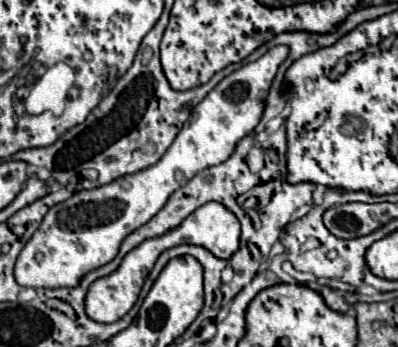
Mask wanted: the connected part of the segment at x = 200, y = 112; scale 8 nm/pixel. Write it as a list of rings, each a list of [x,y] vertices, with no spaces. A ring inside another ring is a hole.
[[[275,46],[259,60],[225,76],[193,108],[173,144],[153,166],[121,176],[93,190],[79,190],[65,202],[55,204],[17,258],[17,284],[31,288],[71,288],[77,286],[87,272],[113,260],[127,234],[149,222],[165,206],[167,198],[197,172],[225,162],[233,154],[237,142],[259,124],[271,82],[287,54],[287,46]],[[37,252],[43,254],[41,260],[35,258]]]

